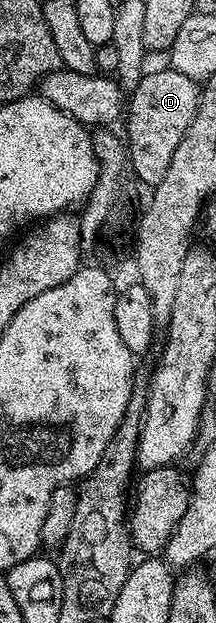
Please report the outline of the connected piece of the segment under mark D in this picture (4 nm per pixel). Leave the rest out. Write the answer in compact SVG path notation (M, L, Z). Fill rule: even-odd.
M164 67L156 73L144 72L137 89L129 95L125 107L126 152L129 154L130 172L136 173L147 187L153 187L165 179L165 171L169 171L169 162L173 159L173 151L177 151L177 143L181 143L181 135L193 123L193 115L199 106L200 86L189 75L181 75L173 68Z

